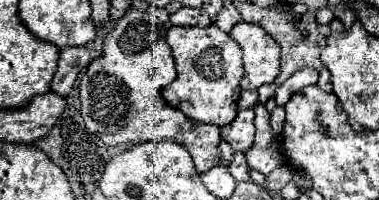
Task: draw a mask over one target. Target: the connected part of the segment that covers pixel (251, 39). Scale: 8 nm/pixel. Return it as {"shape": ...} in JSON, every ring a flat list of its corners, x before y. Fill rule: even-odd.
{"shape":[[239,22,231,36,243,48,245,76,241,80,243,90,257,90,263,84,273,82,279,76,279,44,255,24]]}

